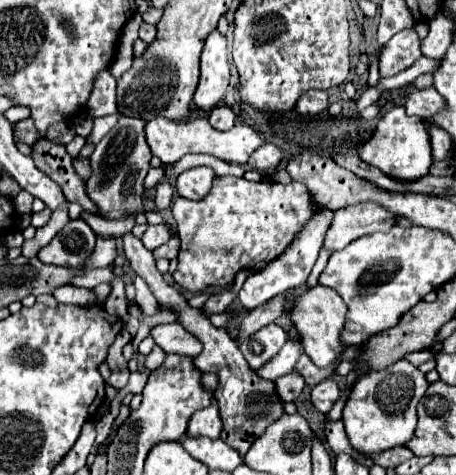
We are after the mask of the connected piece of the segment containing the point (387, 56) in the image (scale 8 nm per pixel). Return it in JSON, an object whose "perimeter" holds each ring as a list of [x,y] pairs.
{"perimeter":[[[413,28],[397,32],[383,48],[383,54],[379,58],[379,76],[395,76],[403,70],[407,70],[415,60],[421,58],[419,50],[419,38]]]}

